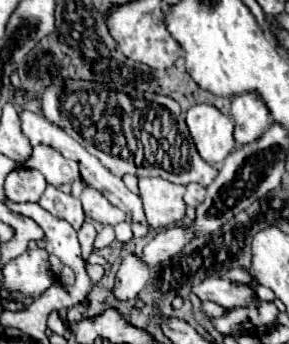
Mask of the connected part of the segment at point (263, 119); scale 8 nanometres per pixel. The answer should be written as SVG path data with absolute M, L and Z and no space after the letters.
M255 90L233 96L231 118L235 122L237 144L249 144L257 140L271 122L269 108Z

